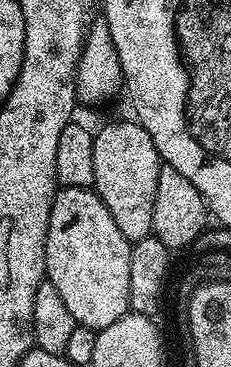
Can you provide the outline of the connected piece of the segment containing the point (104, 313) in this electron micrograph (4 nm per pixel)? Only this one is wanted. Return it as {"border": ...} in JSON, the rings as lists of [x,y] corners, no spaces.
{"border":[[[86,187],[57,190],[46,233],[44,270],[47,282],[58,289],[58,297],[62,297],[76,324],[98,332],[129,314],[131,248],[95,190]]]}

